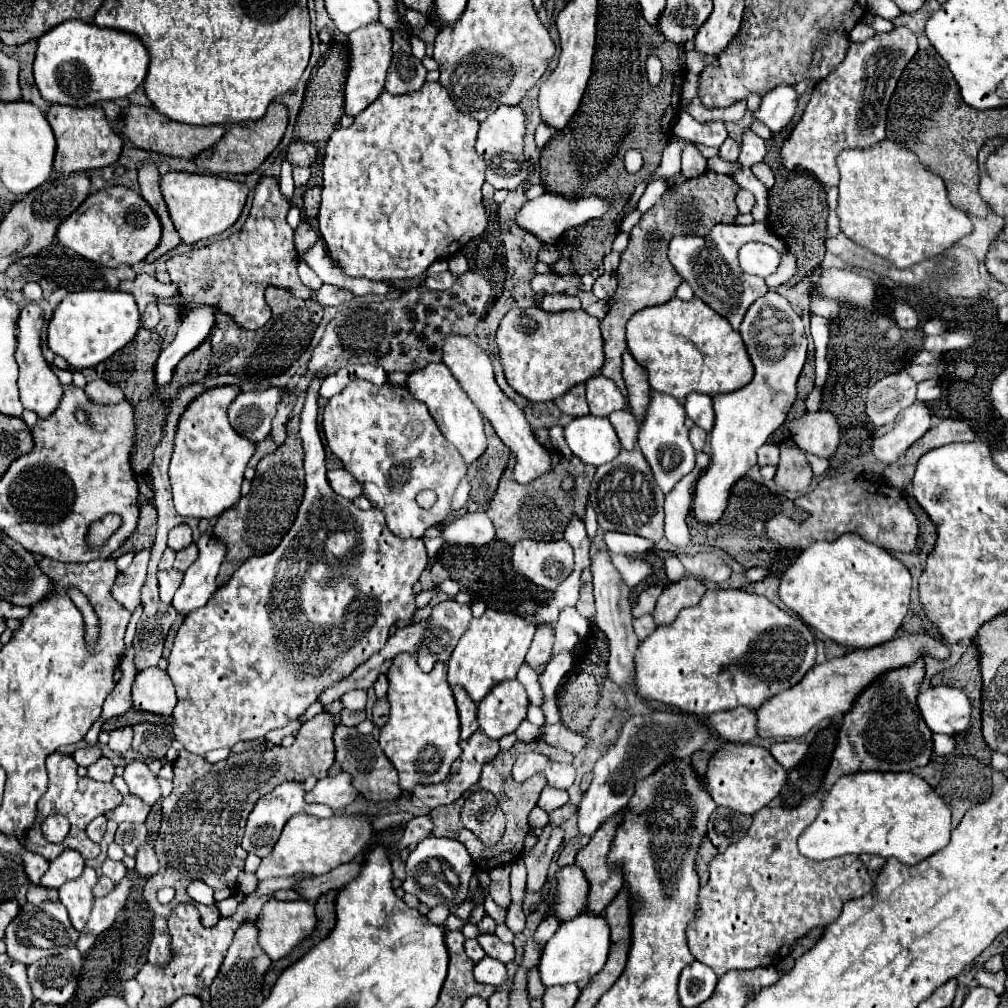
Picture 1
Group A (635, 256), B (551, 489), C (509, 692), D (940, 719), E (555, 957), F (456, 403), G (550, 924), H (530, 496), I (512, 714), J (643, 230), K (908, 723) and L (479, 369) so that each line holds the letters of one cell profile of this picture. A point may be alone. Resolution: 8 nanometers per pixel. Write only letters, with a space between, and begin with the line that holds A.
A J
B H
C I
D
E
F
G
K
L

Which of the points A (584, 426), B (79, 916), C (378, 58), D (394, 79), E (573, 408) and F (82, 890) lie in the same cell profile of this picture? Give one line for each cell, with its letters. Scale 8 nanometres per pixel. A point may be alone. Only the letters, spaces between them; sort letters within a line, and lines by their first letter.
A
B F
C
D
E

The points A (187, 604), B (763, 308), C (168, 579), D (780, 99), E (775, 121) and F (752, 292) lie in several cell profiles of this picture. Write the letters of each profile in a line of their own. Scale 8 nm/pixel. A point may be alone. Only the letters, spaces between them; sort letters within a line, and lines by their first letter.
A
B
C
D E
F

